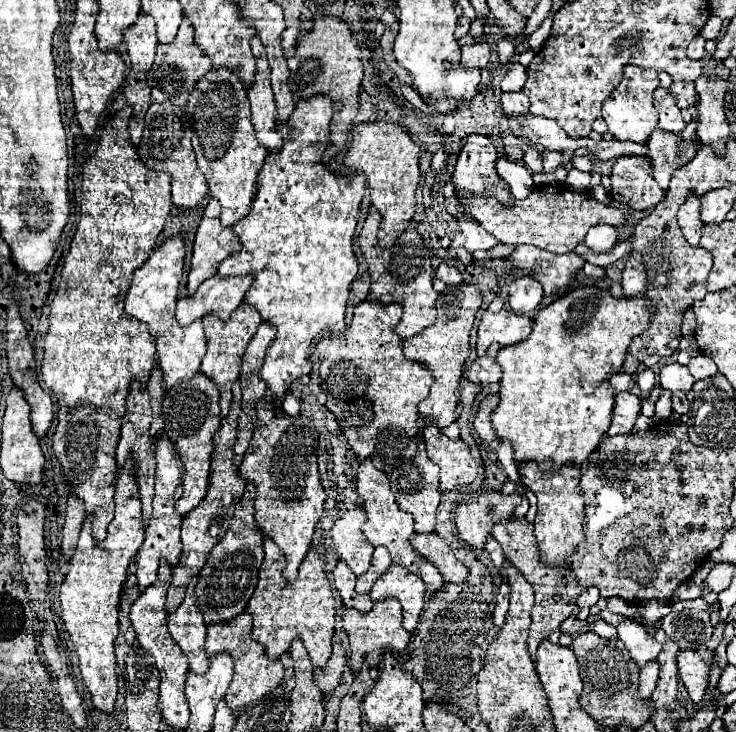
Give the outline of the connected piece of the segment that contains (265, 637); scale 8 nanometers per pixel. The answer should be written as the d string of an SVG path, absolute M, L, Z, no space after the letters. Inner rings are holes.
M270 537L263 540L263 550L264 560L259 569L259 583L247 603L247 613L253 617L251 637L265 647L265 655L271 661L287 653L295 639L301 639L305 645L309 645L311 665L323 669L327 665L327 659L331 657L331 637L335 621L335 599L331 585L325 577L323 557L319 557L319 553L311 549L303 559L297 581L287 585L281 577L281 569L286 566L281 550Z

